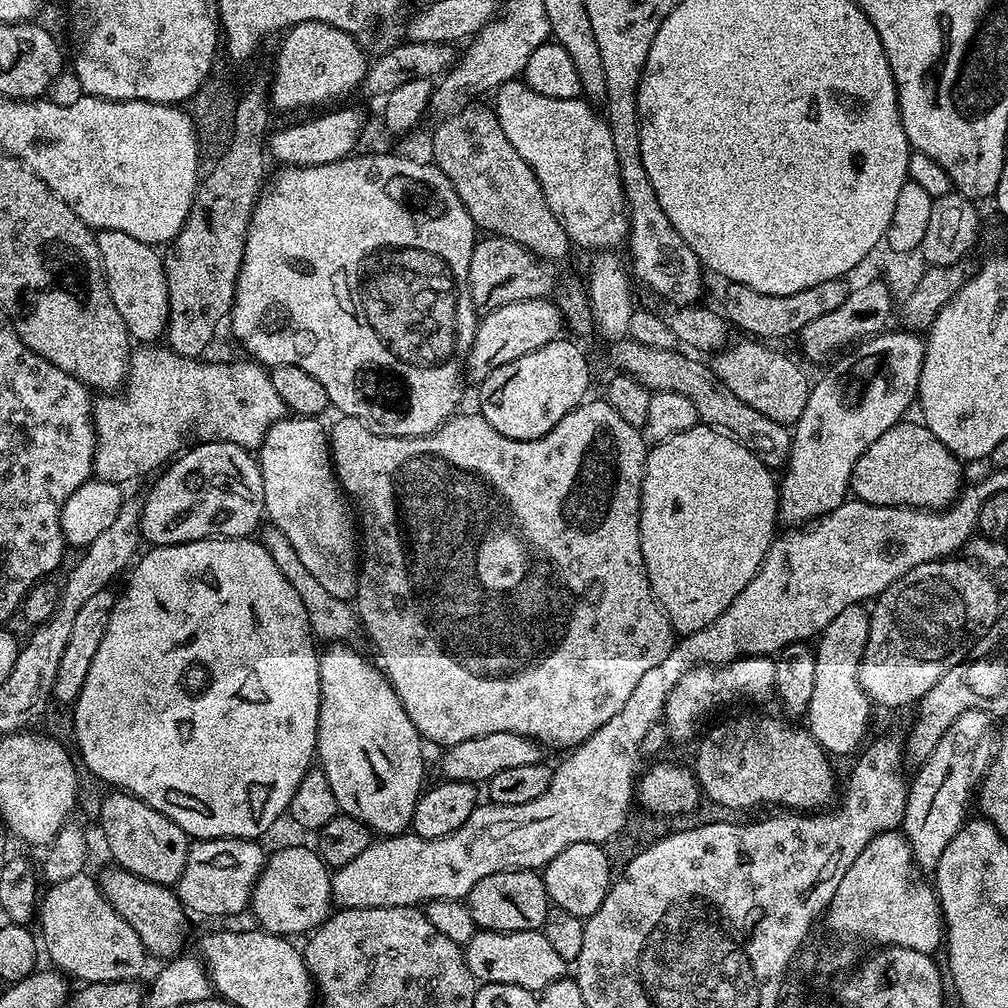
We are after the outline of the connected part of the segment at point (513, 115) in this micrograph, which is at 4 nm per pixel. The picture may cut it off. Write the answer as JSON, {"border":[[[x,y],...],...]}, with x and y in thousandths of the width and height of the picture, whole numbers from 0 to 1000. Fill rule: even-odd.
{"border":[[[519,78],[503,79],[491,88],[492,103],[490,102],[490,110],[494,121],[498,125],[498,133],[502,133],[502,137],[506,137],[506,145],[510,145],[510,149],[514,149],[514,153],[518,153],[518,157],[528,166],[530,173],[534,177],[534,181],[538,185],[538,192],[542,192],[542,202],[546,204],[546,208],[550,212],[550,216],[554,216],[554,220],[558,224],[558,228],[562,228],[564,239],[568,243],[571,242],[575,246],[587,246],[586,248],[611,248],[622,239],[623,236],[623,208],[617,188],[617,177],[615,176],[615,166],[613,165],[613,153],[609,149],[609,137],[605,133],[605,125],[602,118],[598,114],[595,115],[590,111],[588,104],[582,98],[572,97],[542,97],[542,93],[534,93],[534,89],[530,89],[526,84],[520,82]]]}

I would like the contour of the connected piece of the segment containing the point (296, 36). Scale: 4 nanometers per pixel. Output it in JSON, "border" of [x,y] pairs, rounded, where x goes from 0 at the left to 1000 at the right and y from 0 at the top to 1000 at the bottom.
{"border":[[[313,20],[291,24],[281,33],[280,39],[282,41],[278,44],[278,53],[274,56],[274,80],[268,83],[268,103],[271,108],[294,107],[297,103],[321,103],[324,99],[333,99],[360,84],[367,60],[357,43],[347,34],[324,22]]]}

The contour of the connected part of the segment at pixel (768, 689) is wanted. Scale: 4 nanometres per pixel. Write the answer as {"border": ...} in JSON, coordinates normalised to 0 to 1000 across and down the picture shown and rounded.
{"border":[[[735,651],[734,654],[726,655],[722,659],[713,661],[696,659],[685,664],[681,669],[677,669],[673,681],[669,681],[669,685],[665,687],[665,692],[659,701],[657,718],[658,721],[662,722],[664,731],[668,735],[685,733],[689,728],[694,713],[701,706],[708,705],[713,698],[726,698],[729,694],[758,694],[762,689],[766,690],[770,686],[769,661],[769,654],[761,651]]]}

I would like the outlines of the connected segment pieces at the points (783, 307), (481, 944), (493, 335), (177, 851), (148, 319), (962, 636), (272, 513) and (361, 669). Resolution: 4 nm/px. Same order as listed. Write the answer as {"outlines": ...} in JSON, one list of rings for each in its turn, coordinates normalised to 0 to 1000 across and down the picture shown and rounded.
{"outlines":[[[[840,277],[820,278],[812,280],[812,284],[800,284],[800,288],[792,288],[792,292],[756,292],[752,288],[744,288],[744,284],[719,281],[718,306],[716,313],[727,326],[730,325],[742,335],[749,335],[755,339],[770,339],[778,337],[781,333],[789,334],[797,325],[804,323],[815,312],[823,312],[823,308],[835,304],[839,300],[843,289]]],[[[474,923],[464,937],[459,938],[462,958],[476,976],[509,976],[530,985],[537,985],[552,972],[561,971],[561,952],[547,940],[539,924],[482,925]]],[[[519,298],[506,300],[502,304],[494,304],[494,308],[479,311],[472,323],[472,334],[464,349],[462,358],[463,376],[469,379],[480,377],[494,363],[502,363],[502,359],[510,359],[510,355],[518,355],[518,351],[526,351],[548,337],[557,336],[556,325],[561,324],[559,313],[551,301],[539,298]]],[[[111,784],[104,789],[101,796],[97,816],[99,816],[99,825],[103,828],[104,835],[107,836],[107,845],[115,852],[112,854],[118,860],[146,875],[174,879],[179,874],[181,863],[185,863],[188,831],[169,812],[165,812],[165,808],[157,808],[157,804],[153,804],[153,800],[145,800],[145,796],[133,792],[128,786]]],[[[117,228],[95,230],[95,243],[103,265],[103,275],[109,296],[125,319],[127,332],[135,339],[155,339],[164,332],[167,324],[167,285],[160,251],[152,243],[137,240],[129,232]]],[[[950,554],[924,556],[921,560],[913,560],[911,563],[903,564],[900,569],[889,574],[879,586],[873,588],[871,594],[868,596],[868,599],[870,598],[869,604],[866,602],[863,607],[861,636],[857,642],[856,649],[853,650],[853,660],[851,661],[851,677],[866,699],[872,700],[874,698],[877,702],[893,702],[896,698],[903,697],[902,699],[904,699],[906,696],[912,696],[925,684],[927,677],[931,677],[931,673],[935,673],[935,669],[938,669],[938,665],[942,665],[946,661],[953,659],[956,652],[960,649],[962,640],[971,635],[984,622],[984,618],[987,617],[990,604],[993,602],[993,600],[991,601],[992,594],[994,594],[989,580],[984,578],[983,571],[975,563],[961,558],[959,555],[948,555]]],[[[283,415],[268,423],[256,445],[256,459],[262,483],[262,506],[273,524],[280,526],[280,530],[288,534],[288,542],[296,546],[296,554],[300,554],[300,559],[308,564],[312,573],[315,573],[317,580],[326,589],[331,589],[331,593],[348,596],[353,589],[355,574],[355,516],[346,493],[333,474],[327,433],[317,420],[313,415]]],[[[329,637],[322,642],[325,643],[322,647],[320,644],[316,648],[317,719],[313,733],[315,754],[323,772],[327,772],[327,784],[331,784],[334,803],[340,809],[355,812],[378,830],[396,829],[406,824],[409,809],[422,781],[422,739],[411,716],[407,716],[395,688],[385,678],[384,671],[349,641],[345,637]]]]}

